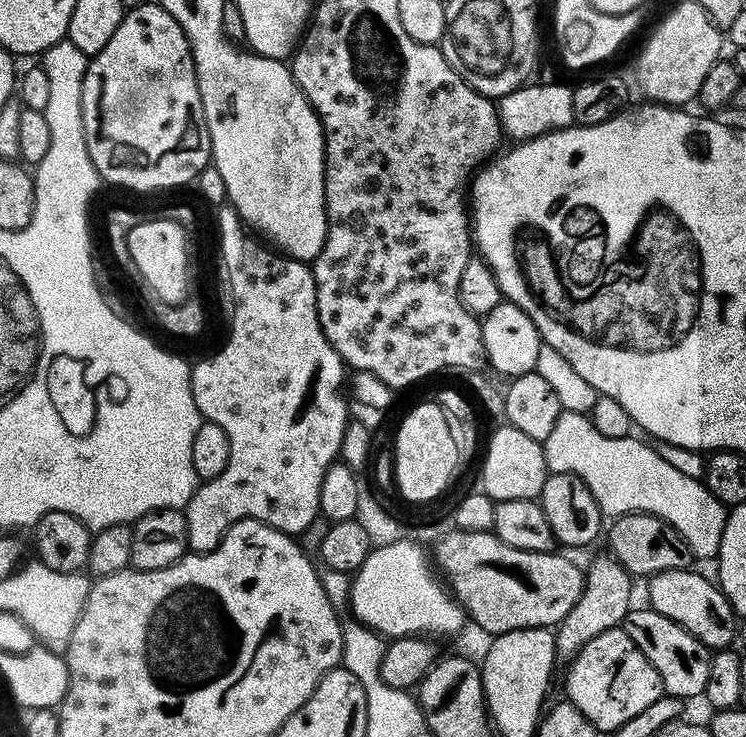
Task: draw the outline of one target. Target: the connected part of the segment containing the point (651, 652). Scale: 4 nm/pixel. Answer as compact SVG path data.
M633 606L629 608L622 627L630 638L630 642L634 642L634 646L638 646L638 650L642 650L642 654L646 654L650 666L654 666L654 670L658 670L660 687L667 695L677 696L679 700L685 702L691 702L695 696L697 698L703 697L706 690L706 678L710 678L712 657L710 649L697 636L690 634L682 626L678 626L678 622L666 618L666 614L658 614L658 610L647 606L641 606L641 608Z

